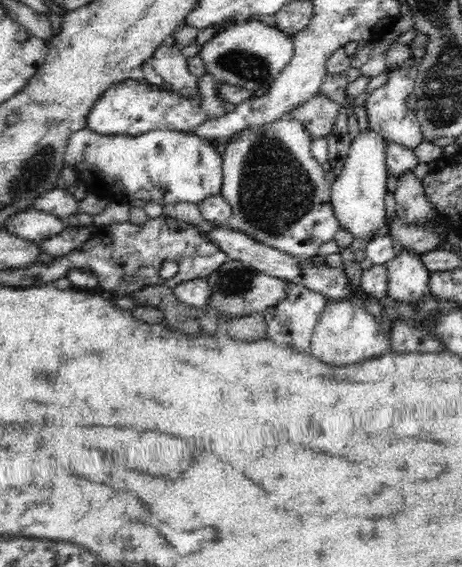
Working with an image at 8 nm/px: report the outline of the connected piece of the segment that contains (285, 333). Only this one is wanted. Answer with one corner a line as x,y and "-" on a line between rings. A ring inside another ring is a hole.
287,282
287,290
289,291
287,291
287,297
283,299
283,303
270,307
269,310
262,313
267,327
266,339
273,343
291,346
300,352
309,353
316,321
329,301
316,294
315,291
308,290
307,287
295,283

